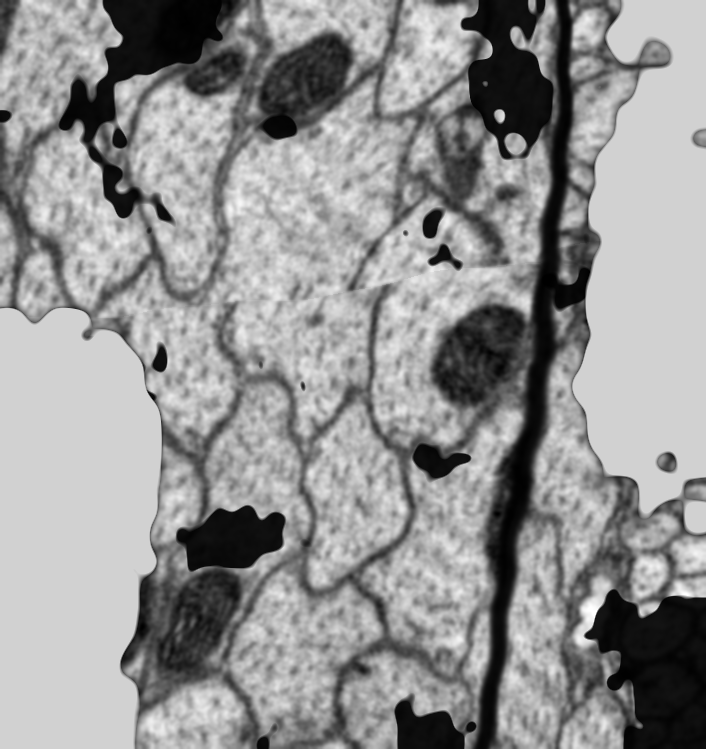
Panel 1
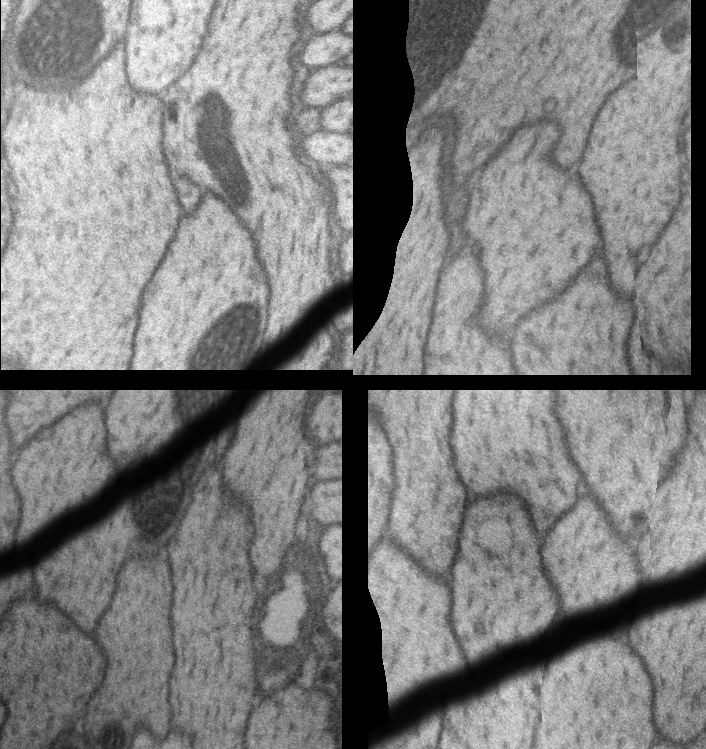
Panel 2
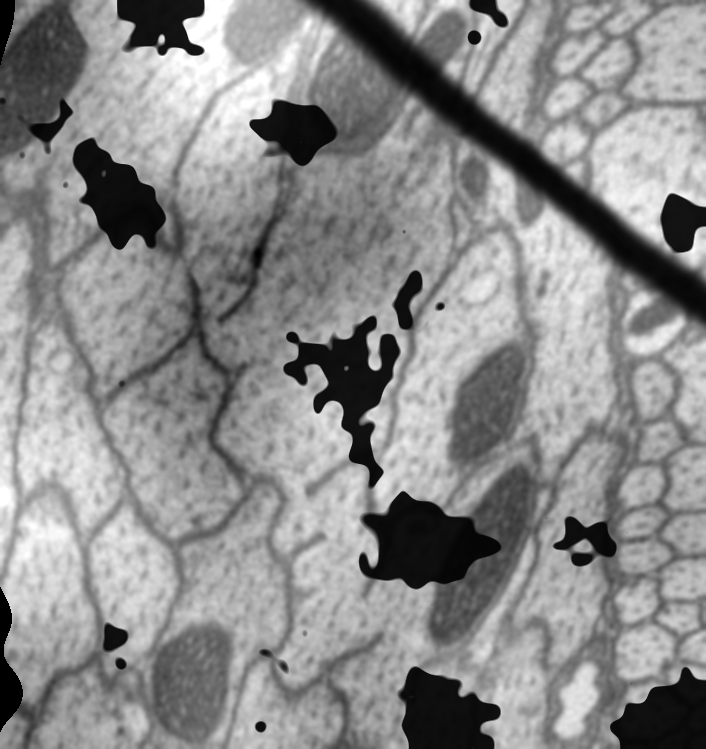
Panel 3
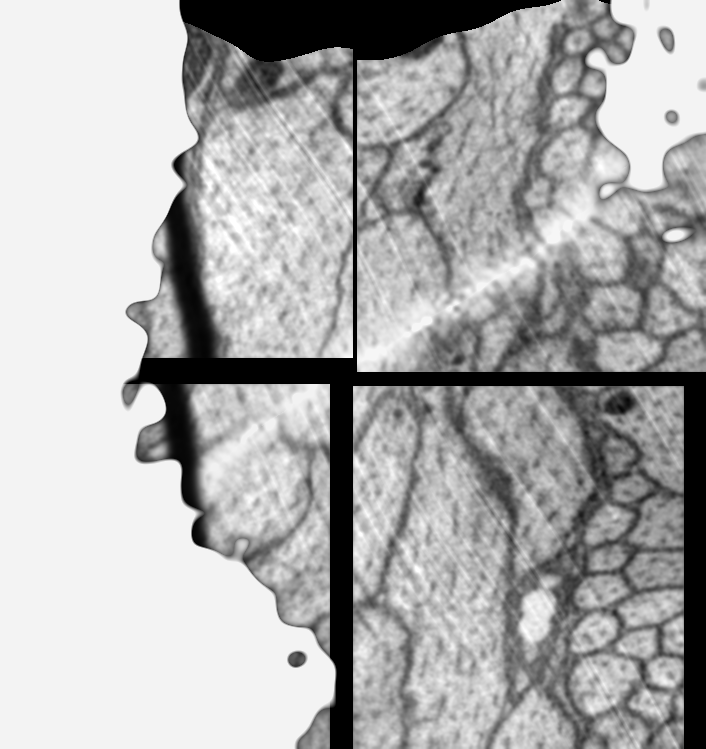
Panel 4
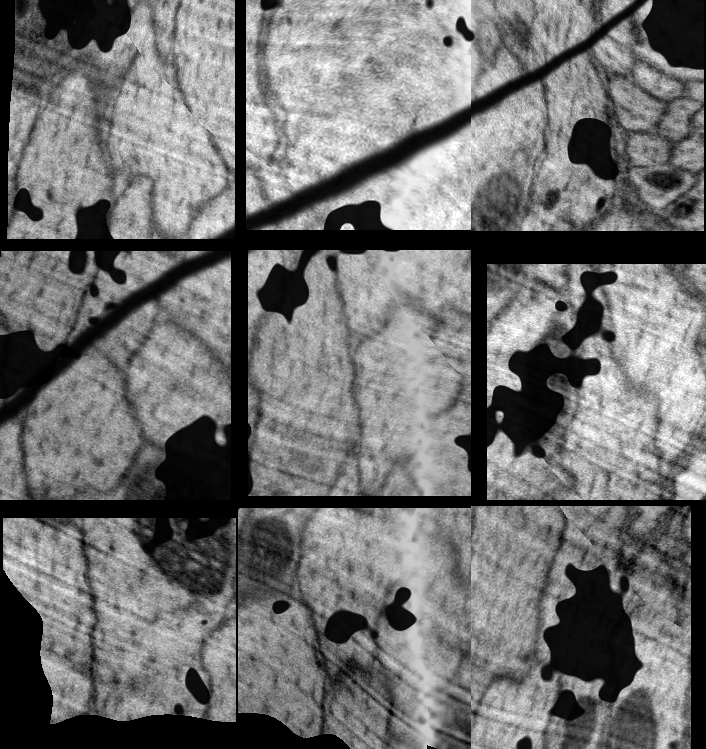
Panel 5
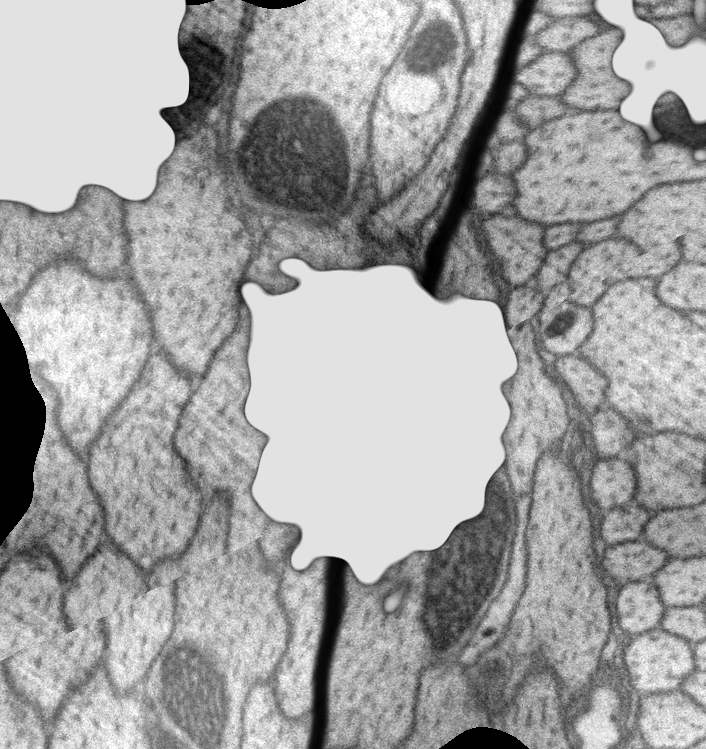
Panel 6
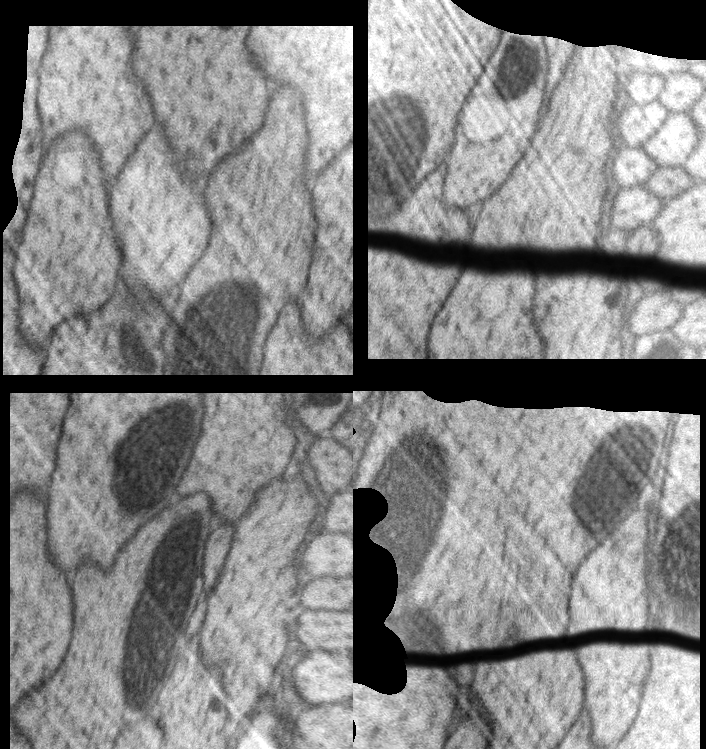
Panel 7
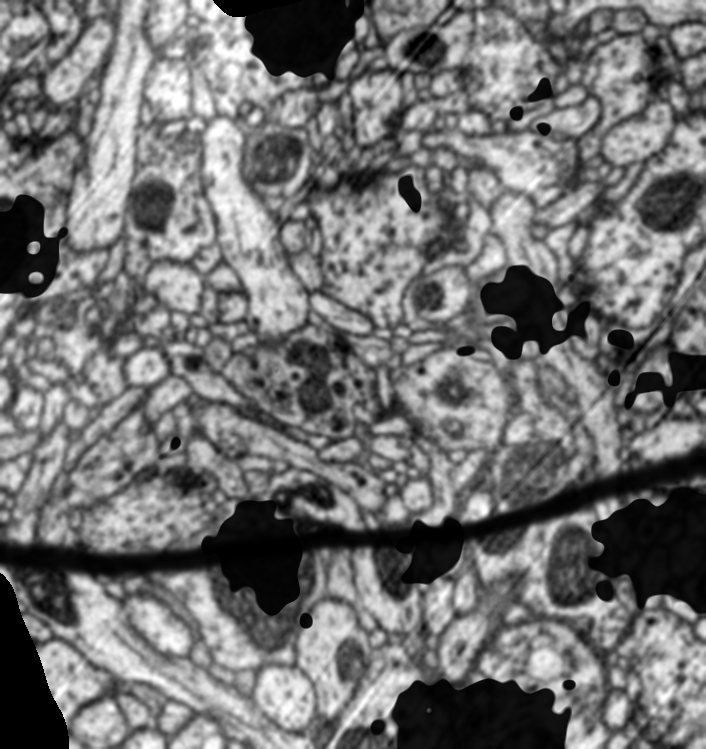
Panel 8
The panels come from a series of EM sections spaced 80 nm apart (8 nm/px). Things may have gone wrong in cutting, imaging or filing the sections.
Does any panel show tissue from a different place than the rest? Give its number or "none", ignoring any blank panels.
8

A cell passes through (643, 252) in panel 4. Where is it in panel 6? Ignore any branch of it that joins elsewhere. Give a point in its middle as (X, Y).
(555, 267)

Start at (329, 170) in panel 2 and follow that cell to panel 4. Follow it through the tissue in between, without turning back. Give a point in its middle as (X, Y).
(599, 256)

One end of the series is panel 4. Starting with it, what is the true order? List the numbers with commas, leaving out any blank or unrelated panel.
4, 5, 1, 2, 7, 3, 6

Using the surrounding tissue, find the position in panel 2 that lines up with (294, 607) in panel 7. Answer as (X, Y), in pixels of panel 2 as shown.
(300, 481)

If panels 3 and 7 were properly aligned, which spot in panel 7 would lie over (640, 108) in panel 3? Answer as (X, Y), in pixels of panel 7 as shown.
(691, 190)

